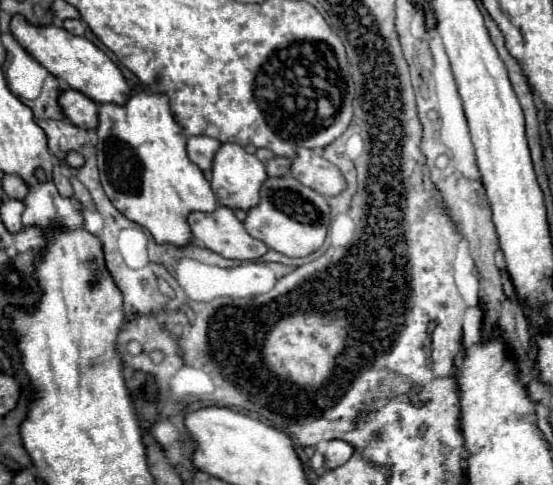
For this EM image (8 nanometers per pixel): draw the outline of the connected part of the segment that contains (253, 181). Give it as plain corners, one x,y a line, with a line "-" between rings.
230,142
222,144
220,150
214,156
212,190
214,190
220,206
226,206
226,208
232,208
232,210
244,210
244,212
258,206
262,182
266,182
266,178
268,178
266,166
254,154
248,154
238,144
230,144

